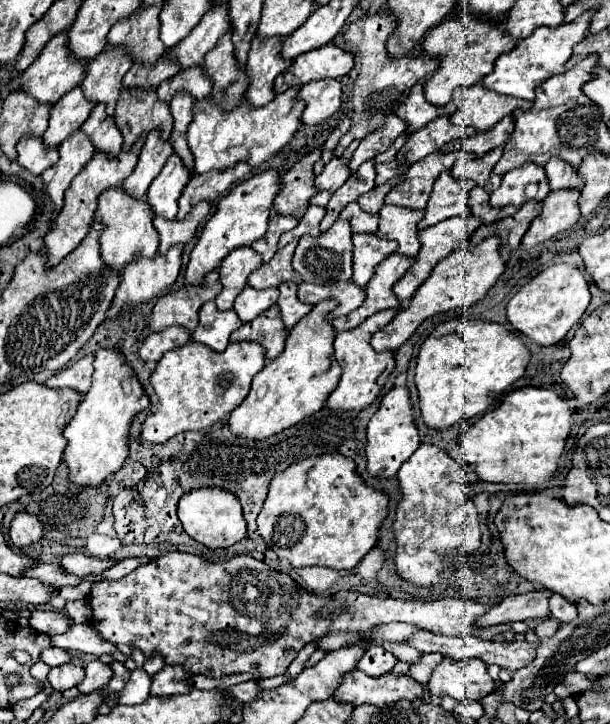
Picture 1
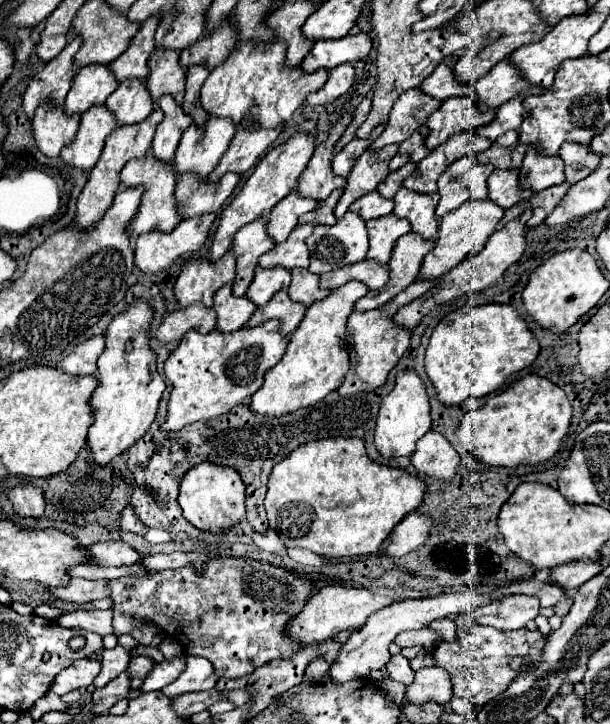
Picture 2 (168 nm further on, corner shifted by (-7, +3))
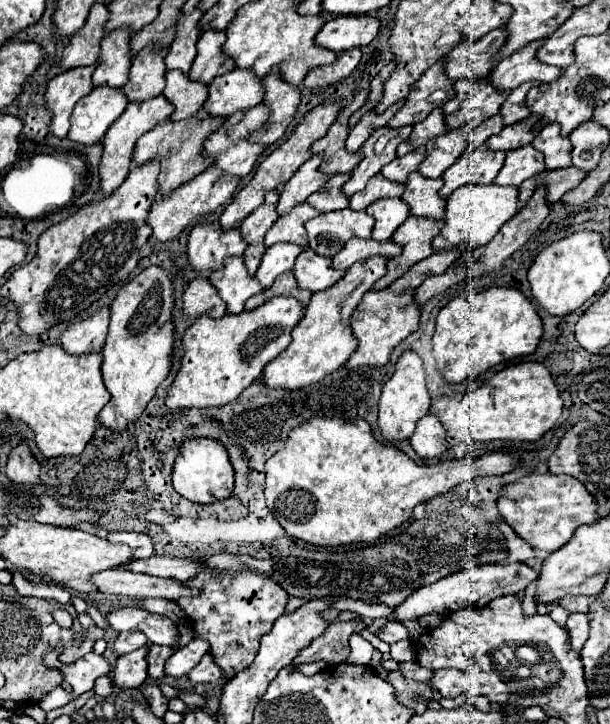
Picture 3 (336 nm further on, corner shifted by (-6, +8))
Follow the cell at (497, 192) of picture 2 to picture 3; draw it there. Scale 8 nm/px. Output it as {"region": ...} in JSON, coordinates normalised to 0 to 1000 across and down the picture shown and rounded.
{"region":[[[864,199],[848,207],[838,207],[831,213],[818,243],[811,246],[811,254],[851,257],[857,249],[864,249],[890,235],[893,235],[890,213],[884,207],[877,207],[870,199]]]}

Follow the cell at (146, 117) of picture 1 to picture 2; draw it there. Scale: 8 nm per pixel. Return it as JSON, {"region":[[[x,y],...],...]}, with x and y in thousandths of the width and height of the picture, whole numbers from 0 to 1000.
{"region":[[[262,70],[252,73],[243,84],[246,104],[239,109],[243,128],[252,140],[252,148],[259,148],[259,140],[269,131],[282,131],[285,140],[295,145],[302,134],[302,109],[305,101],[292,90],[292,73],[289,70]]]}

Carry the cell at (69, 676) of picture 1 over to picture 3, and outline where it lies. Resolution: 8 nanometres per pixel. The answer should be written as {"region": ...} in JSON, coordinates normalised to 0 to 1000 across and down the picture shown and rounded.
{"region":[[[146,901],[143,906],[130,909],[123,917],[100,917],[103,936],[120,948],[120,961],[130,964],[133,959],[152,953],[152,945],[162,934],[182,931],[182,917],[172,906]]]}

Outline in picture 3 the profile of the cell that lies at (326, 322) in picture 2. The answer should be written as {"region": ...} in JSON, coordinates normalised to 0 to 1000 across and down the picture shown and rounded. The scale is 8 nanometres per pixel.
{"region":[[[611,354],[592,362],[582,362],[566,381],[533,403],[520,403],[510,409],[510,417],[500,428],[500,439],[480,453],[477,475],[461,486],[444,503],[438,503],[431,514],[431,525],[444,536],[500,536],[503,530],[523,528],[539,514],[562,506],[579,483],[585,481],[585,470],[575,459],[575,434],[592,417],[595,406],[634,376],[634,356]]]}

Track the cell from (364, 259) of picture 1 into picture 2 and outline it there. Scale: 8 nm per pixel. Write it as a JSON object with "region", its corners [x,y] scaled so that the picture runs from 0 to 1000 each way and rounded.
{"region":[[[646,297],[607,302],[607,305],[600,305],[600,314],[603,314],[603,330],[607,330],[600,358],[616,360],[623,366],[636,366],[646,336],[659,325],[672,322],[672,308],[666,302],[652,302]]]}

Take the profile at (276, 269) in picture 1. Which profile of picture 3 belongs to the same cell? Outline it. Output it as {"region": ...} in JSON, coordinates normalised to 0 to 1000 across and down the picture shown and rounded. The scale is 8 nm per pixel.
{"region":[[[503,279],[487,282],[484,287],[477,287],[477,293],[454,301],[451,312],[444,312],[444,318],[434,326],[434,340],[448,340],[454,334],[480,334],[480,337],[503,340],[500,307],[516,301],[520,296],[523,293],[510,287]]]}

